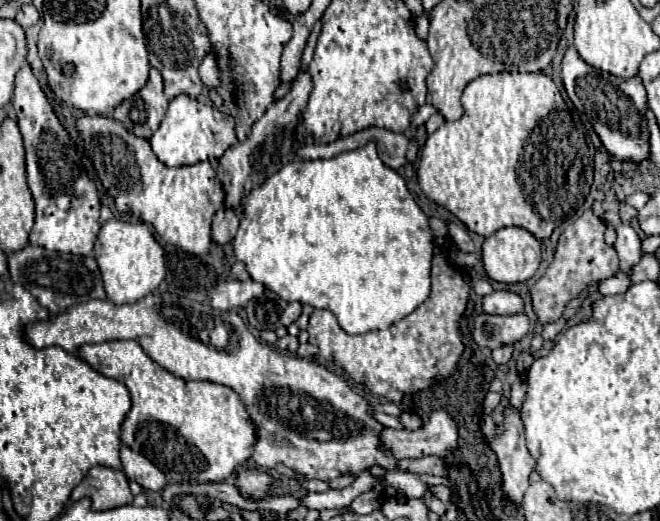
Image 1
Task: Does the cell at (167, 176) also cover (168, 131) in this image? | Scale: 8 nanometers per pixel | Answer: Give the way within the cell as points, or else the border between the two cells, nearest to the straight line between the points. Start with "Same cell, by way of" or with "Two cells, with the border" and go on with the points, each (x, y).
Two cells, with the border (149, 140), (151, 149), (157, 156), (157, 159), (169, 167), (194, 165), (203, 161), (209, 162)

